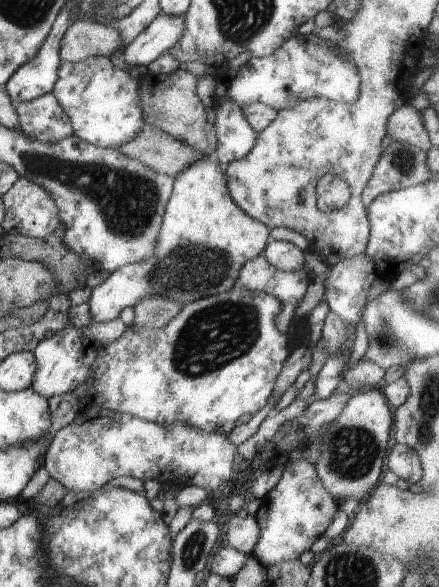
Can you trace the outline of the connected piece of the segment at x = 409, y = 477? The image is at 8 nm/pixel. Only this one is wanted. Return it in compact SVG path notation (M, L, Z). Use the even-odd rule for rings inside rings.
M397 443L388 450L386 459L389 470L410 484L423 478L419 455L410 446Z

